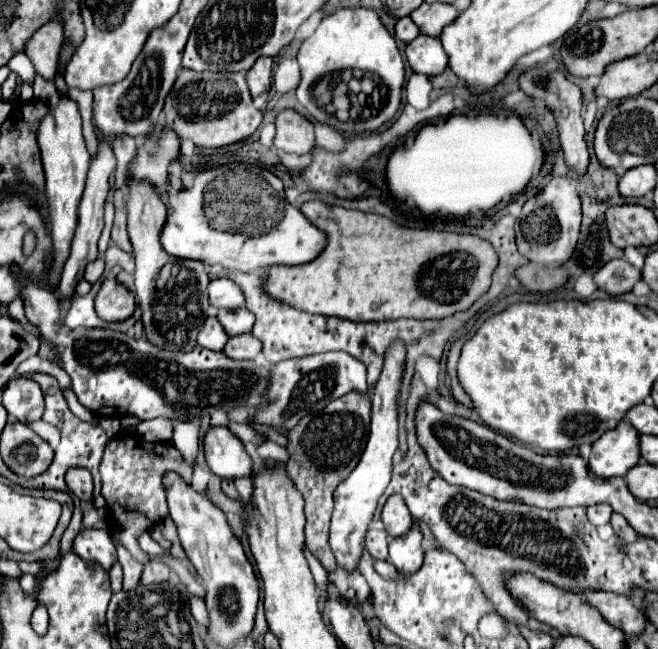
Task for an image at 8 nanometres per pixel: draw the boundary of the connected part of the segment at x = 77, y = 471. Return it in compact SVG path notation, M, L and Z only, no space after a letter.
M70 468L66 472L66 484L68 484L68 490L80 500L86 500L86 502L92 500L92 476L86 468Z

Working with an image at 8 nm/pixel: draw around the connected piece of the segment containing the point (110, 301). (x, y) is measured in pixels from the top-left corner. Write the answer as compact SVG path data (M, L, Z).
M108 278L102 282L98 294L96 294L96 314L104 322L122 322L132 316L136 308L136 296L116 282L114 278Z

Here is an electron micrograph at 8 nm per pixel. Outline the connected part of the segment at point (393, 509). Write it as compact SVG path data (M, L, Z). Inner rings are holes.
M396 494L396 496L390 496L386 500L386 504L382 508L382 522L386 526L388 536L392 536L392 538L398 538L412 528L414 518L408 512L408 506L404 504L402 496Z

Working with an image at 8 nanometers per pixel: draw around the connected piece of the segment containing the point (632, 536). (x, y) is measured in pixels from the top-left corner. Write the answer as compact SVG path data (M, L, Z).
M614 514L612 516L612 528L614 528L614 532L618 534L618 538L622 538L624 542L636 542L638 540L638 534L636 534L636 530L624 520L624 516L620 516L620 514Z

